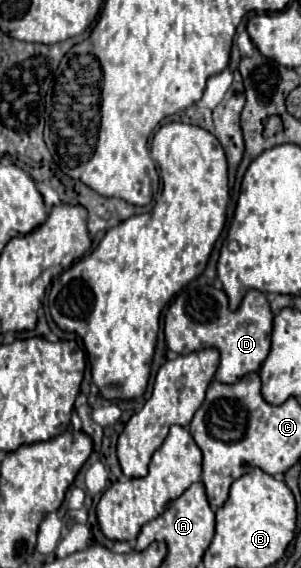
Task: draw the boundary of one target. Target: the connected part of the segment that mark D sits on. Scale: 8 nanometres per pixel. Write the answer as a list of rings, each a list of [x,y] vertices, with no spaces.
[[[190,284],[176,294],[164,318],[166,344],[176,354],[190,354],[194,350],[216,348],[220,352],[220,366],[216,380],[224,384],[236,384],[246,372],[258,372],[266,356],[270,354],[272,334],[272,310],[266,296],[258,290],[250,290],[244,296],[244,304],[236,312],[228,308],[224,290],[214,286]]]

